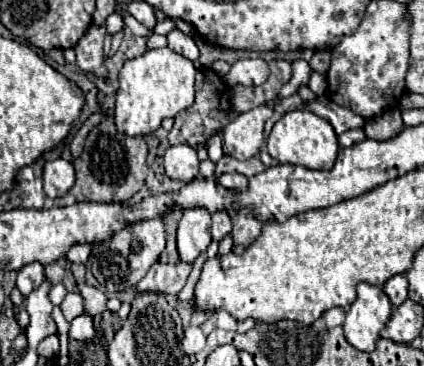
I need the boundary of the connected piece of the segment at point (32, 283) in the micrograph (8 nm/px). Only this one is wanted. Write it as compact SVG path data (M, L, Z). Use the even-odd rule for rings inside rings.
M33 262L29 266L23 266L19 270L19 276L17 276L17 288L21 290L23 298L27 298L31 294L33 288L41 286L41 282L45 282L45 272L43 272L43 264L39 262Z

